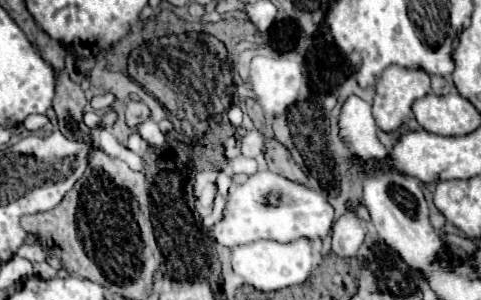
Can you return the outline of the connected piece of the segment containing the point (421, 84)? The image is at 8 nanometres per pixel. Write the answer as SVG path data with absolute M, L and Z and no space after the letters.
M391 65L377 83L373 101L373 117L377 127L385 133L397 133L411 119L413 103L429 93L431 85L427 73Z

